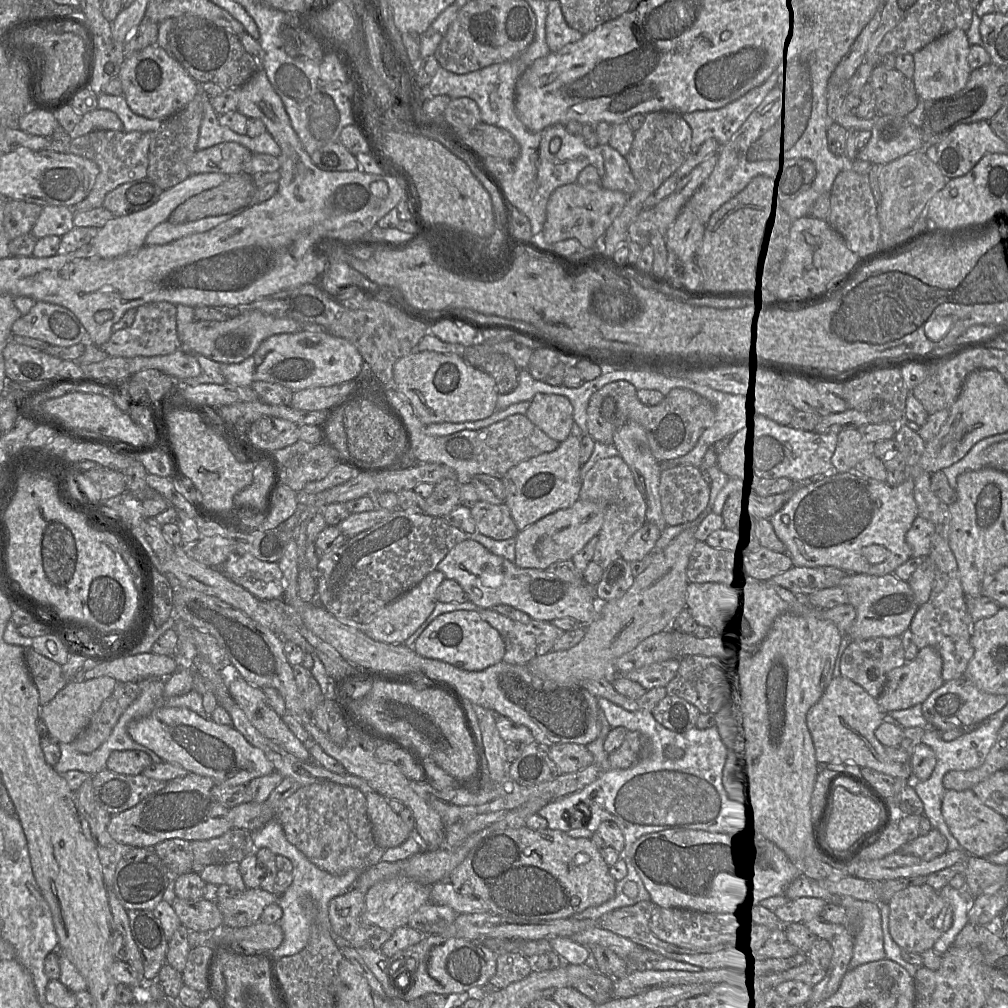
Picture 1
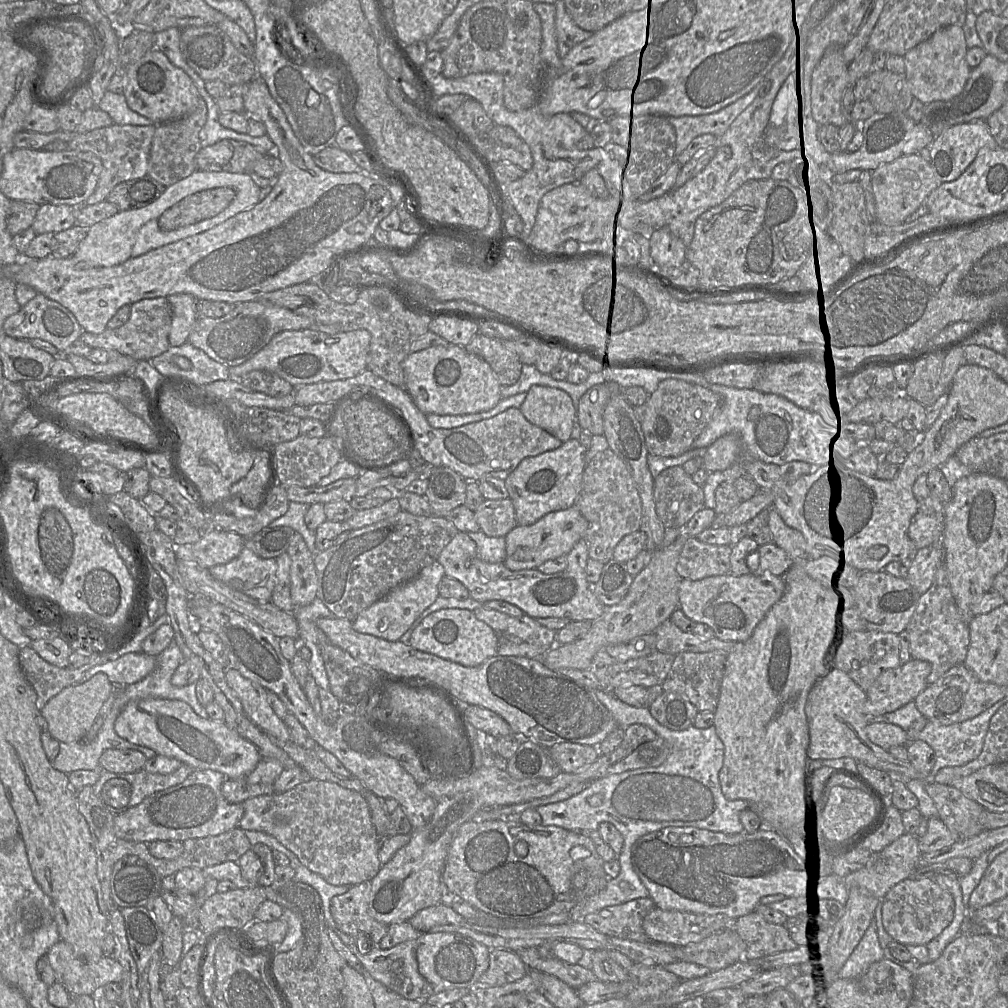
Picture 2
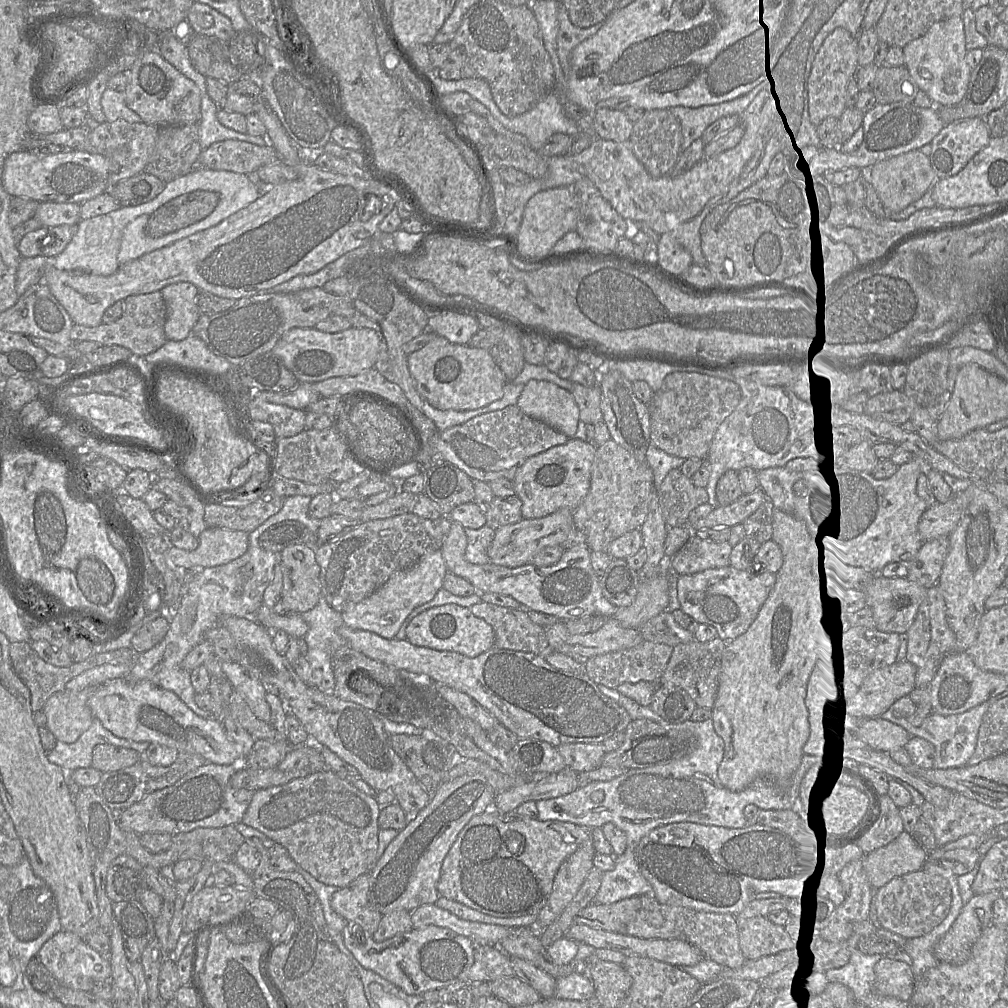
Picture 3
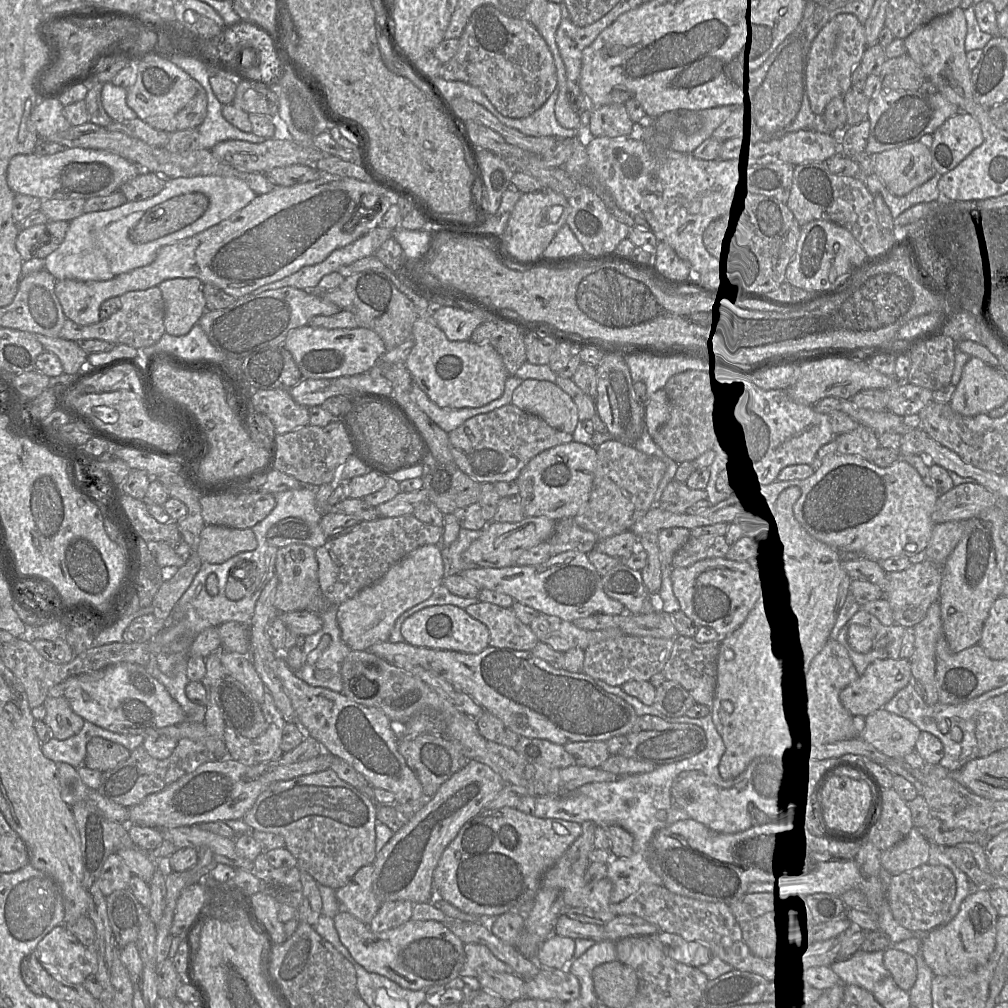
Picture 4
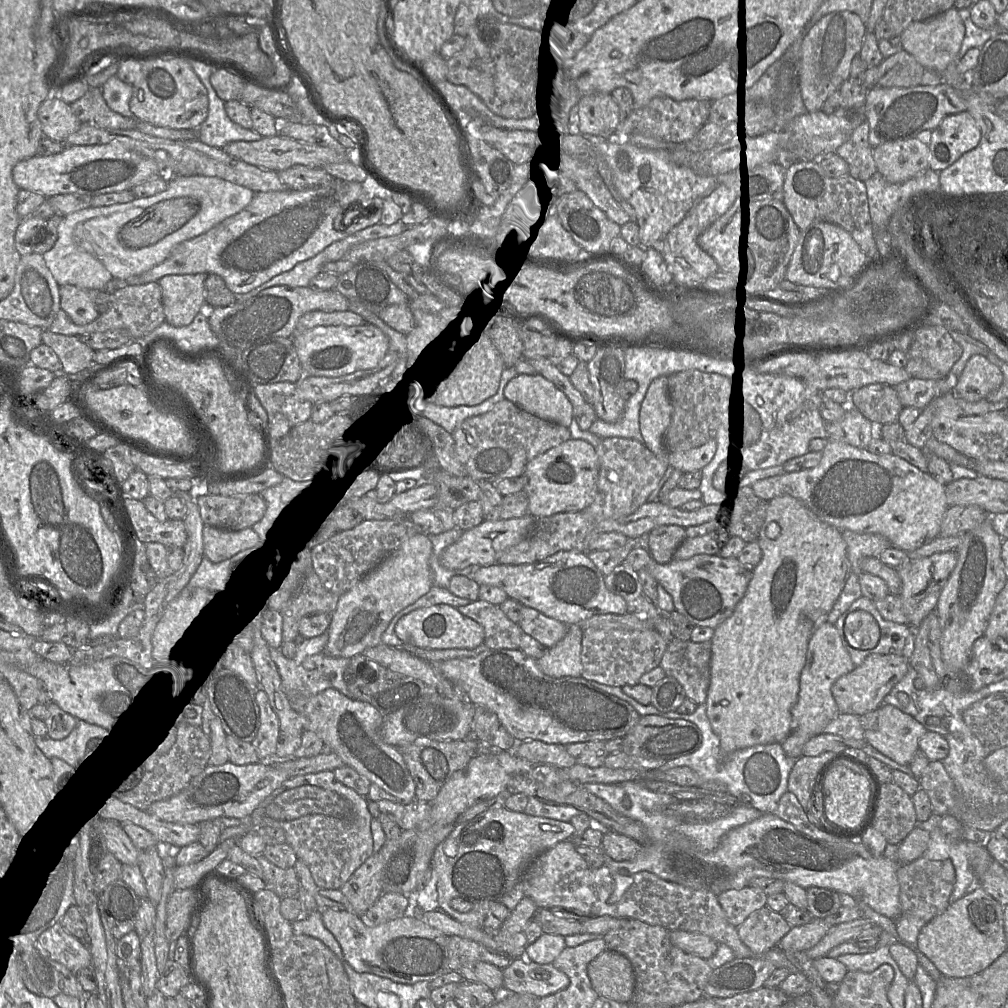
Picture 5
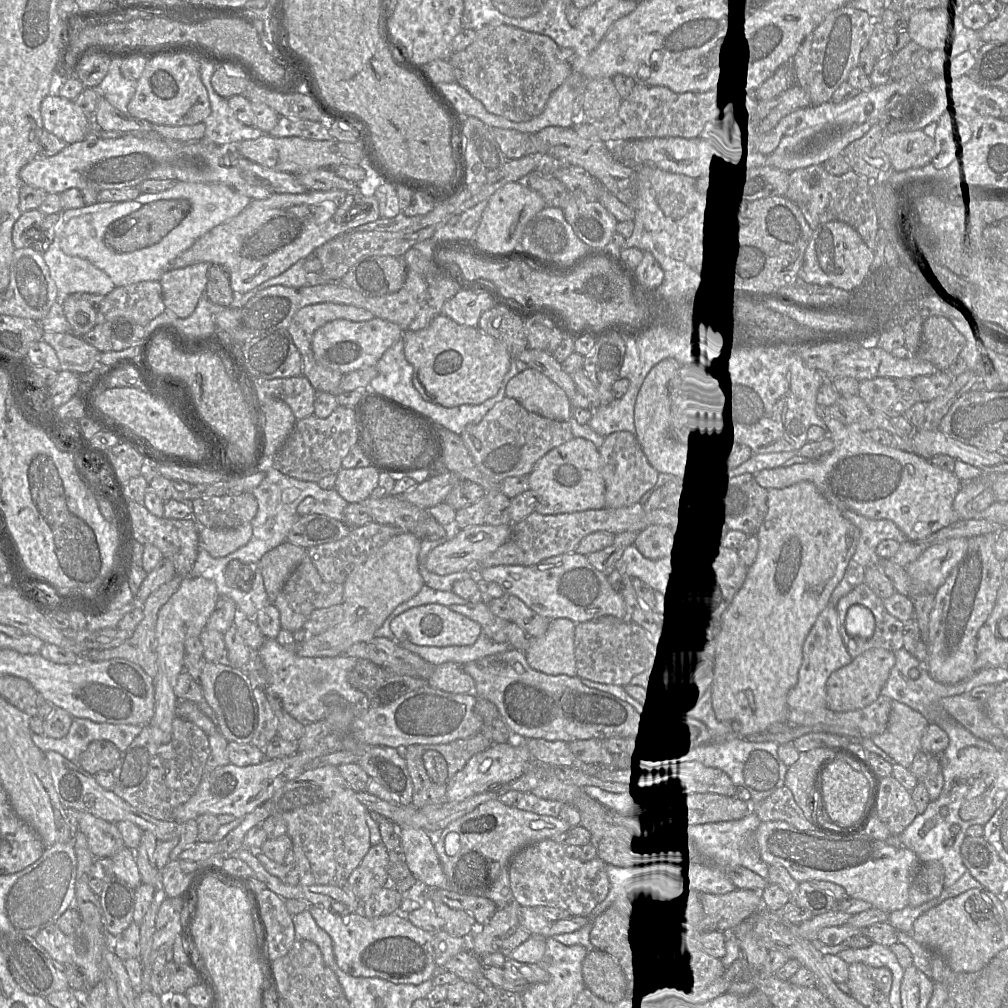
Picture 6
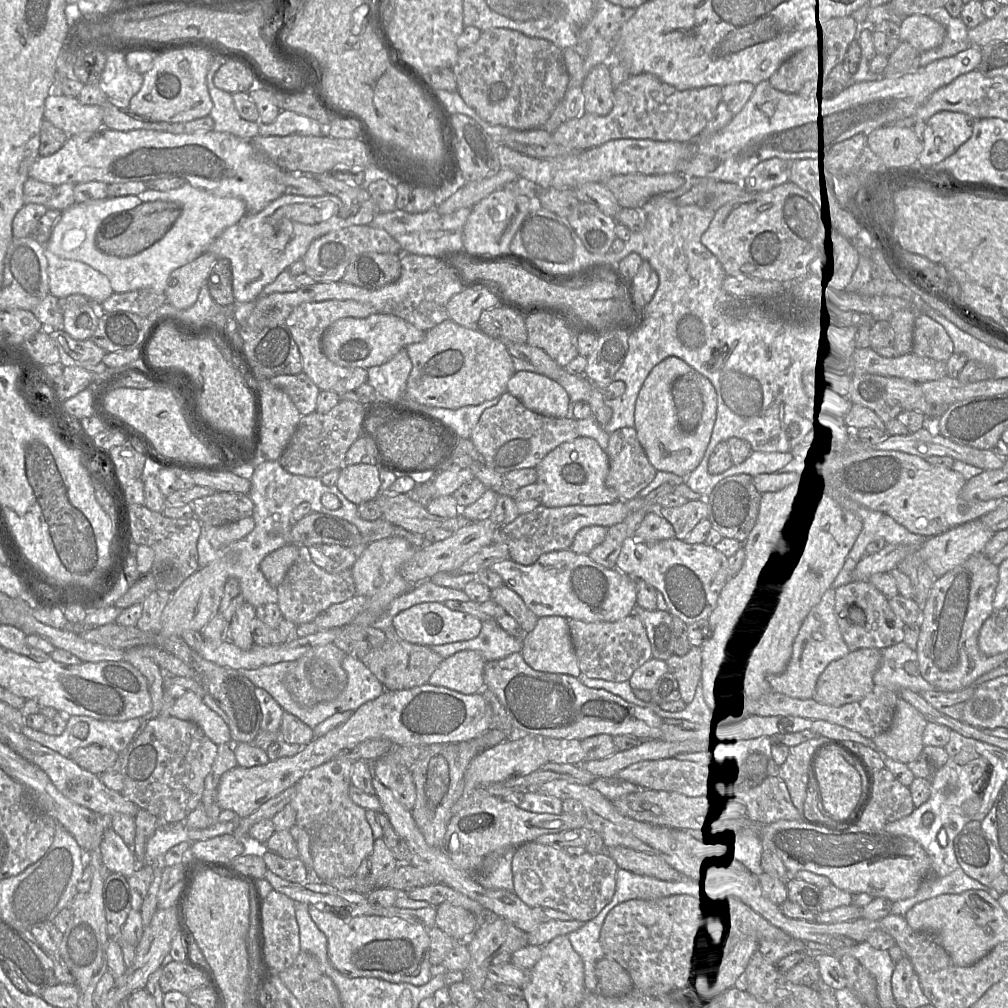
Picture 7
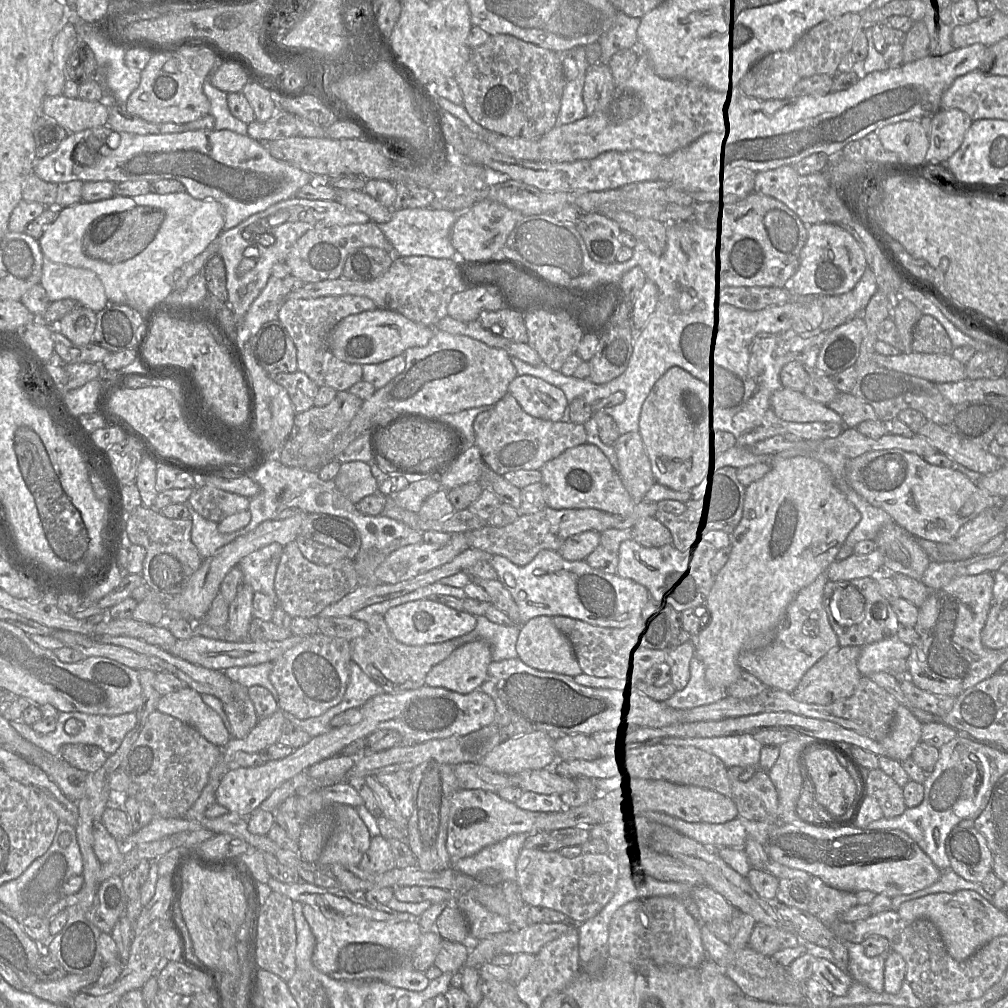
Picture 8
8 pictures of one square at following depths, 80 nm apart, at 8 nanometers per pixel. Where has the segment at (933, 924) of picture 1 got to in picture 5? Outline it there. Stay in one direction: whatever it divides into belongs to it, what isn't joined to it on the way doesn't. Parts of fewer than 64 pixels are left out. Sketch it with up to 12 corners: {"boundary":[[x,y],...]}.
{"boundary":[[923,857],[897,871],[901,915],[943,913],[955,884],[950,860]]}

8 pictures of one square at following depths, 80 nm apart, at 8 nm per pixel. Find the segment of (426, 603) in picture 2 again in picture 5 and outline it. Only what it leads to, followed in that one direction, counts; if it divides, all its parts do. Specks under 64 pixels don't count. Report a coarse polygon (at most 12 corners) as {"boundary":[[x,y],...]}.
{"boundary":[[407,539],[340,596],[324,653],[380,644],[434,585],[432,542]]}

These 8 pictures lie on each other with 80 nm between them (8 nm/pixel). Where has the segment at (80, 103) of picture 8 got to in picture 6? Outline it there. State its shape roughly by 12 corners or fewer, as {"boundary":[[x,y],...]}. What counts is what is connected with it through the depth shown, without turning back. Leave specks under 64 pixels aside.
{"boundary":[[61,96],[41,104],[43,127],[66,144],[85,139],[92,117]]}

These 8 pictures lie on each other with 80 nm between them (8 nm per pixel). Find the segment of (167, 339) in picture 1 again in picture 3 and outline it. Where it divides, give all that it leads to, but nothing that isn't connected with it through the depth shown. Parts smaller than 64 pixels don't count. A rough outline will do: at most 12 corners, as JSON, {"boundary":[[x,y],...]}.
{"boundary":[[160,291],[124,299],[122,316],[73,324],[73,341],[119,345],[144,357],[167,341]]}

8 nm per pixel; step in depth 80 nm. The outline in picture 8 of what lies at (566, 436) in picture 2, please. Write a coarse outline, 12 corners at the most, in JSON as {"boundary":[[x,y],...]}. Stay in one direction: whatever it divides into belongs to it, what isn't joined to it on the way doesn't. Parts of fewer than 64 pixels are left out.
{"boundary":[[517,375],[508,393],[527,414],[562,420],[569,404],[560,388]]}

